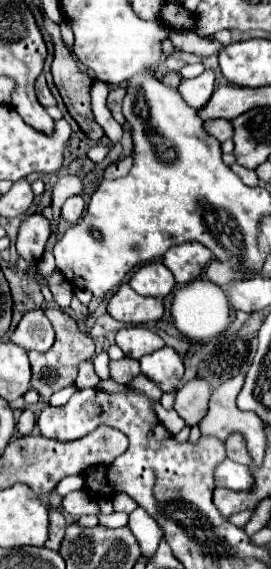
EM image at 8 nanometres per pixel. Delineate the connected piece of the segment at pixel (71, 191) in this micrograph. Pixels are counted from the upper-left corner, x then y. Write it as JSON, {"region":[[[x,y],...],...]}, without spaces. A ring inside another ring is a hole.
{"region":[[[62,176],[54,184],[54,190],[52,192],[54,192],[54,200],[52,200],[53,218],[56,222],[56,227],[58,227],[62,204],[66,202],[68,196],[84,194],[84,184],[82,184],[82,180],[78,176]]]}

